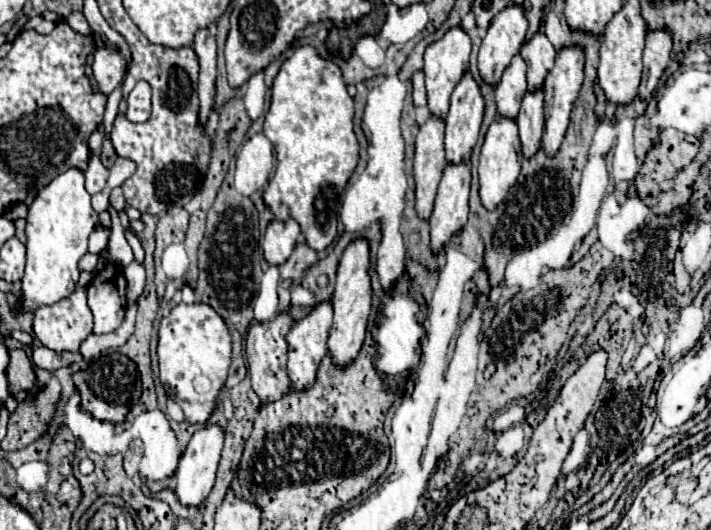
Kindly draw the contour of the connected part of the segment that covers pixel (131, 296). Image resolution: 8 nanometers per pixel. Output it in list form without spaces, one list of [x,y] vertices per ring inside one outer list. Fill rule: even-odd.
[[[135,260],[123,270],[127,280],[127,306],[133,306],[145,288],[145,268]]]

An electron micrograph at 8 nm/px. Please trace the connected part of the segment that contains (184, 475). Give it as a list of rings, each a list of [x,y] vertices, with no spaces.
[[[209,424],[209,426],[201,428],[199,432],[195,432],[193,438],[189,440],[189,446],[179,460],[179,468],[175,474],[175,480],[177,480],[175,494],[183,506],[201,506],[203,500],[207,498],[207,494],[211,492],[211,488],[215,484],[217,464],[221,458],[221,448],[223,448],[223,430],[219,426]]]

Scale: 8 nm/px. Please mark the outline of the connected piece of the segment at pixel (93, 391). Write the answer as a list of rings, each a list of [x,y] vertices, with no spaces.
[[[113,352],[99,360],[93,360],[87,370],[79,370],[73,376],[73,382],[81,394],[81,406],[97,420],[107,420],[113,424],[125,422],[125,416],[133,402],[141,398],[141,380],[137,374],[137,366],[127,356]]]

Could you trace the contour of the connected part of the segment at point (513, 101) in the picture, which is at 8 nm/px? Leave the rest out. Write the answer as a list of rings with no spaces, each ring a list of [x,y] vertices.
[[[515,56],[511,66],[505,70],[501,82],[495,88],[495,102],[497,102],[497,114],[509,120],[515,120],[519,114],[521,98],[527,92],[527,80],[525,80],[525,62],[521,56]]]

